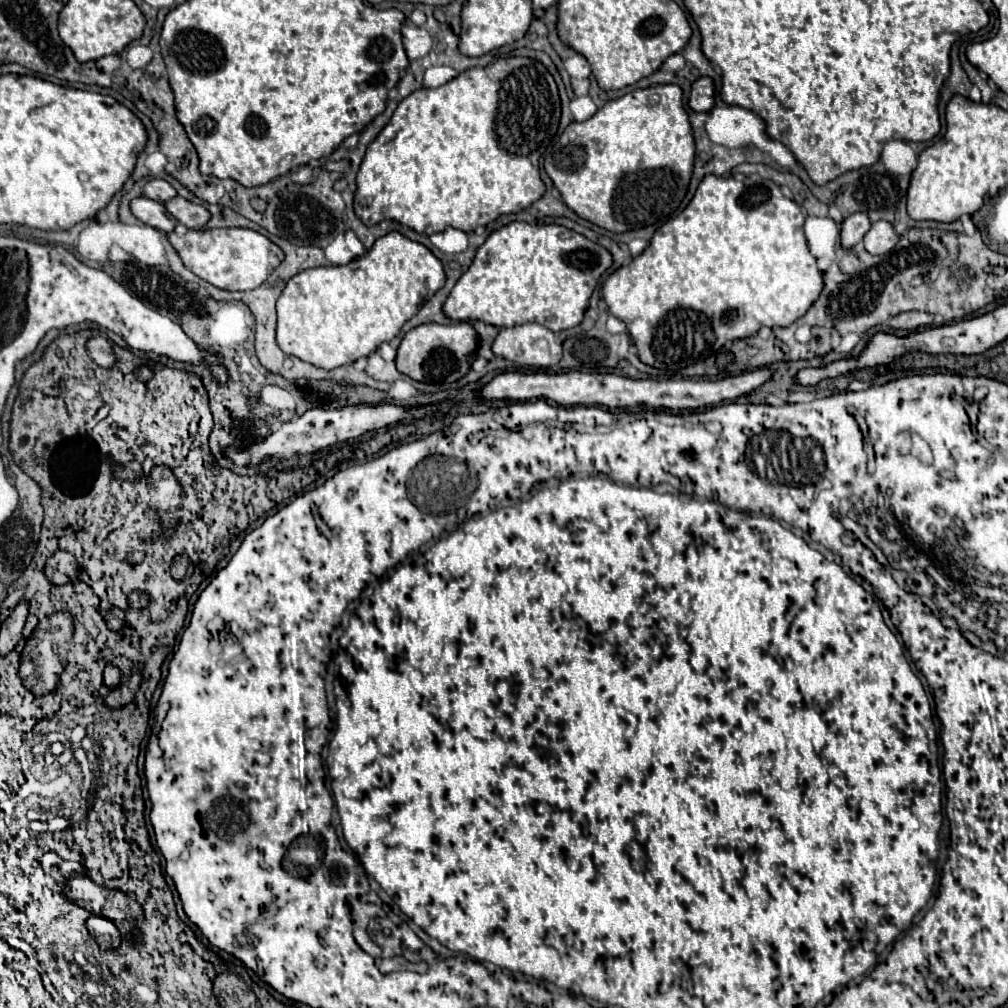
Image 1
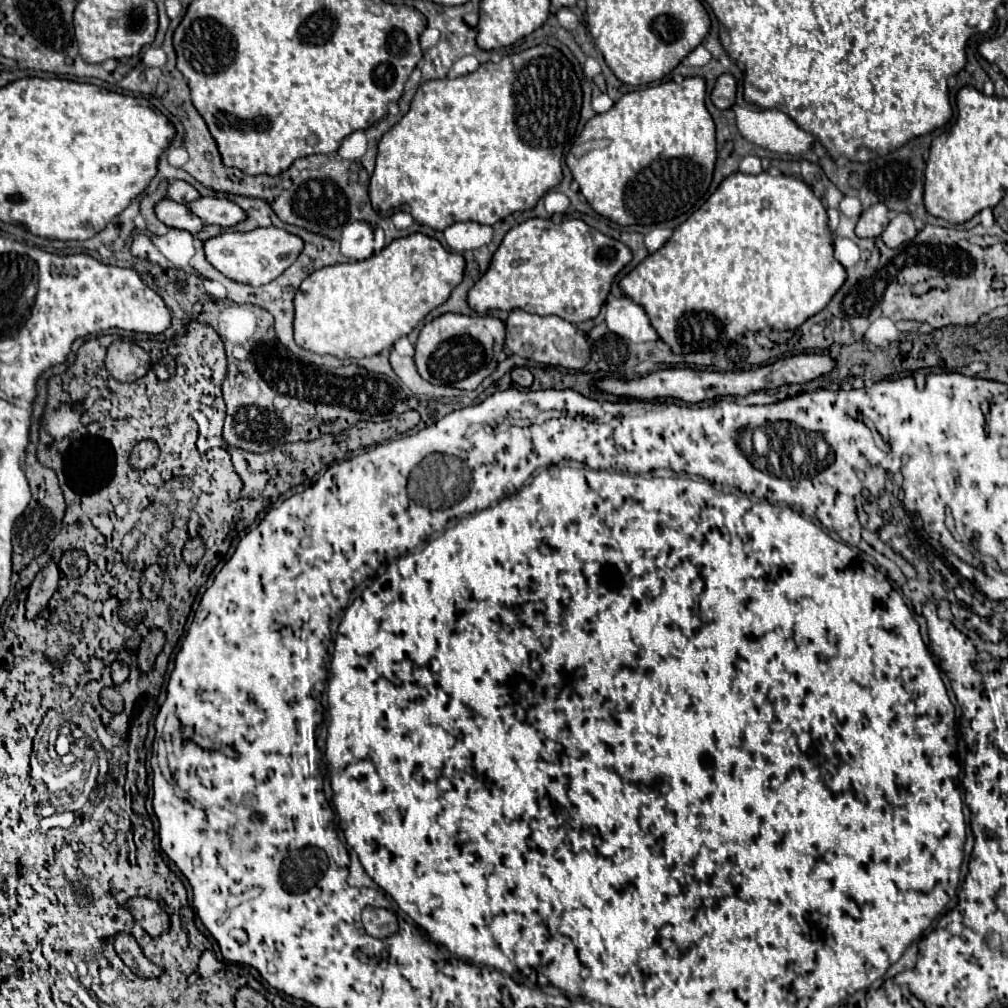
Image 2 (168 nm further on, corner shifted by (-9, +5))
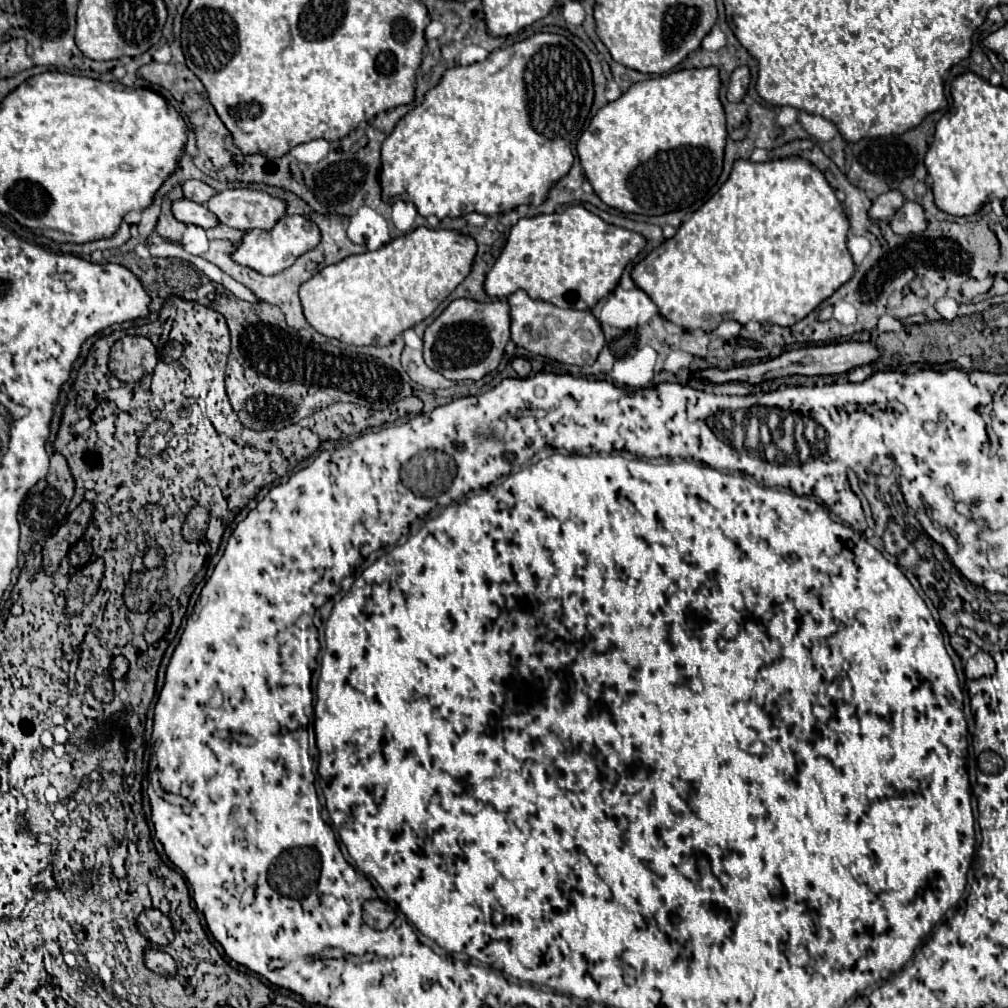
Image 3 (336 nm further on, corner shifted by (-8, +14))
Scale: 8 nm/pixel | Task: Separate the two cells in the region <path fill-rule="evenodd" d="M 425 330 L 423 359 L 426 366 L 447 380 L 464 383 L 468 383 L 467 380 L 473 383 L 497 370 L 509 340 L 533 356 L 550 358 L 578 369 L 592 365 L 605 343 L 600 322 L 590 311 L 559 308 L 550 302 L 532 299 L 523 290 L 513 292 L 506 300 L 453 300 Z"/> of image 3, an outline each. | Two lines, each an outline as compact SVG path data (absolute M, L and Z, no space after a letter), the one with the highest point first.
M523 290L513 292L506 301L511 318L511 340L533 356L550 358L578 369L592 365L604 347L600 322L588 310L559 308L550 302L532 299Z
M466 298L453 300L430 324L423 336L424 363L447 380L469 383L482 379L503 360L505 346L511 340L509 304L505 299L475 302Z

